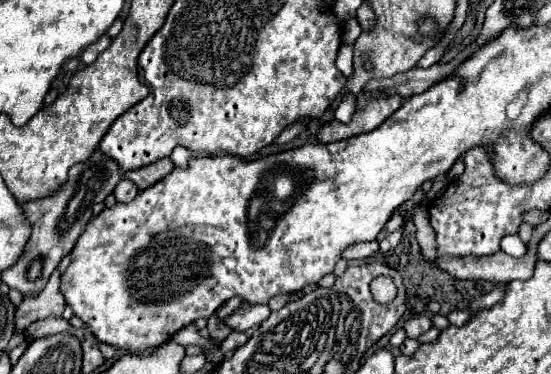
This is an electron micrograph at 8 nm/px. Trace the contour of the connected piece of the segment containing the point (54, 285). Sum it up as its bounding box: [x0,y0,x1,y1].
[16,271,66,333]

